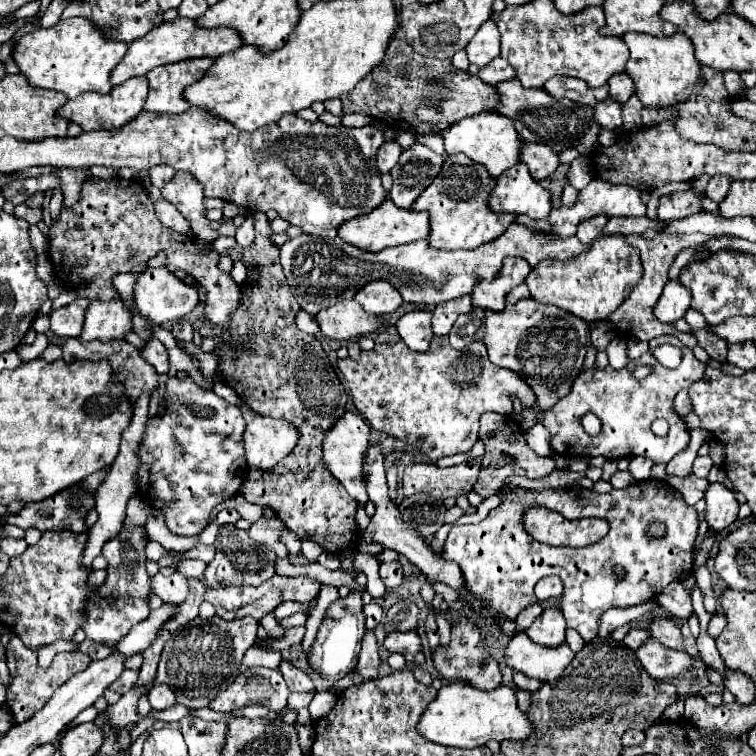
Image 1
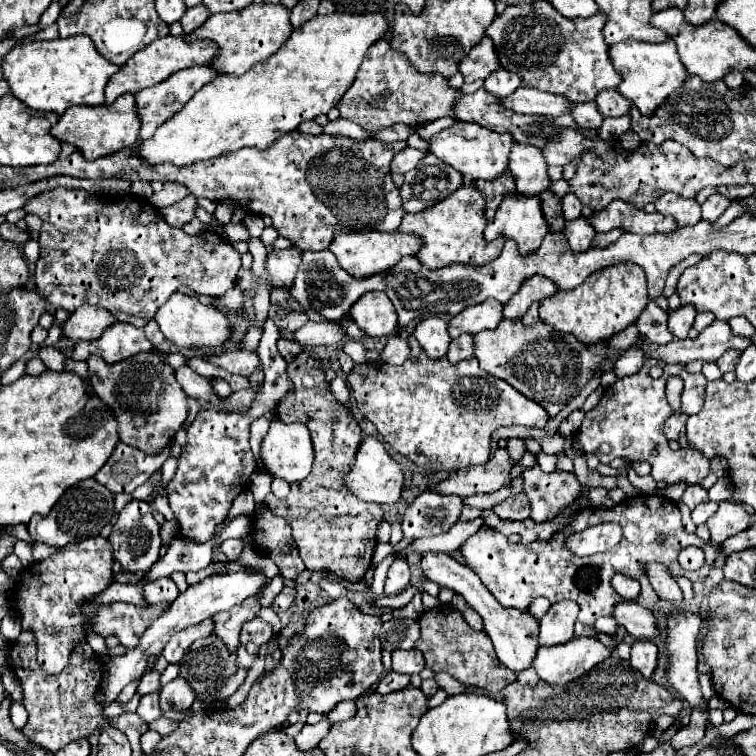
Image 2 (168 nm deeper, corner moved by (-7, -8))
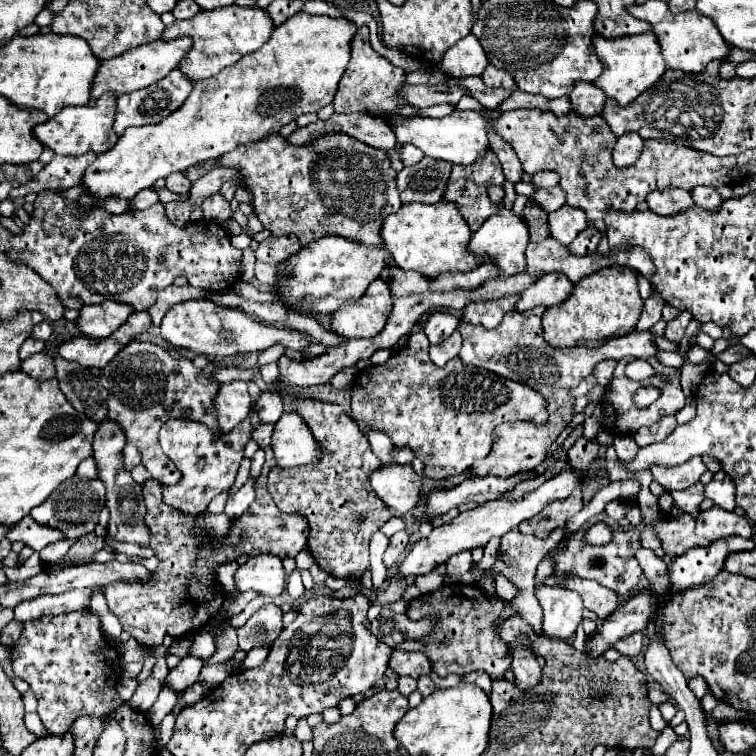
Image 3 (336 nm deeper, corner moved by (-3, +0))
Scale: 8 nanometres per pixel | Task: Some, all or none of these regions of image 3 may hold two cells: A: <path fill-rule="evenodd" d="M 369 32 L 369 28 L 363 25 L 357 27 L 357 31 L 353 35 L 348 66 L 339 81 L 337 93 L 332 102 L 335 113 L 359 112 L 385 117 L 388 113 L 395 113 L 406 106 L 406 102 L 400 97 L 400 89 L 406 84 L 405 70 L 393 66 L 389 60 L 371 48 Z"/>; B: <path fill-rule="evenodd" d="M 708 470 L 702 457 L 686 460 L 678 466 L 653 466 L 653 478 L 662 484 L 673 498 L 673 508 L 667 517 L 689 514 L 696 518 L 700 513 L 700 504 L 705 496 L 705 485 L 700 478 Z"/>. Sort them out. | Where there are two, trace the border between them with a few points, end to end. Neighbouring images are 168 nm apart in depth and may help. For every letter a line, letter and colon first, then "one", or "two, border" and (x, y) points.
A: one
B: two, border (699, 481), (683, 489), (671, 489), (669, 491)

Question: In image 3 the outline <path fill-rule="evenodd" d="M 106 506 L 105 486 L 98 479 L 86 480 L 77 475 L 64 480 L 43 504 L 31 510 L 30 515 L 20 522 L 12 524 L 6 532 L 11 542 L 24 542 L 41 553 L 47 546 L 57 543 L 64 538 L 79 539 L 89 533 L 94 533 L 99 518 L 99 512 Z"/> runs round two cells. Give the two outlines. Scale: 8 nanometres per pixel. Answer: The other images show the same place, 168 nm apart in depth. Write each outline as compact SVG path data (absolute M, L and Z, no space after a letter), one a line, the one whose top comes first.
M77 475L64 480L43 504L36 506L30 512L31 518L45 527L56 528L64 538L79 539L89 533L94 533L99 518L99 512L106 506L105 486L98 479L86 480Z
M30 515L25 516L25 518L22 518L16 524L12 524L6 532L6 535L7 539L11 542L20 540L39 553L47 546L64 539L61 531L38 524Z

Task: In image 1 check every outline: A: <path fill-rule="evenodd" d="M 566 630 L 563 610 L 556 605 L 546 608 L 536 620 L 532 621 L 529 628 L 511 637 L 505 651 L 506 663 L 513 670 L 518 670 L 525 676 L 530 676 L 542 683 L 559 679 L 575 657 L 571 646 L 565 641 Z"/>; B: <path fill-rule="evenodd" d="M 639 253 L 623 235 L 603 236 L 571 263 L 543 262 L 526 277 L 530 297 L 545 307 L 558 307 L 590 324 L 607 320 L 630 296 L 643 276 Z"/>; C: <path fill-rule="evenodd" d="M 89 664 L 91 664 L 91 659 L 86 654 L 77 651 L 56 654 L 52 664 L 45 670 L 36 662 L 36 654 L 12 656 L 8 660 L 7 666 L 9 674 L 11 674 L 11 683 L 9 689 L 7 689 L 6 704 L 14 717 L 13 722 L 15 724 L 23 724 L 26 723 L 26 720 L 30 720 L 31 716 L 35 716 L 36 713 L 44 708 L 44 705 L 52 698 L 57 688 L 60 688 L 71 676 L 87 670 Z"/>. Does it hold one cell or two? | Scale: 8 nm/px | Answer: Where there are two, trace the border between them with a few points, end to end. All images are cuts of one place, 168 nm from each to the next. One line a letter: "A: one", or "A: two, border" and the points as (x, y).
A: two, border (524, 632), (536, 643), (549, 647), (562, 643), (564, 640)
B: one
C: one

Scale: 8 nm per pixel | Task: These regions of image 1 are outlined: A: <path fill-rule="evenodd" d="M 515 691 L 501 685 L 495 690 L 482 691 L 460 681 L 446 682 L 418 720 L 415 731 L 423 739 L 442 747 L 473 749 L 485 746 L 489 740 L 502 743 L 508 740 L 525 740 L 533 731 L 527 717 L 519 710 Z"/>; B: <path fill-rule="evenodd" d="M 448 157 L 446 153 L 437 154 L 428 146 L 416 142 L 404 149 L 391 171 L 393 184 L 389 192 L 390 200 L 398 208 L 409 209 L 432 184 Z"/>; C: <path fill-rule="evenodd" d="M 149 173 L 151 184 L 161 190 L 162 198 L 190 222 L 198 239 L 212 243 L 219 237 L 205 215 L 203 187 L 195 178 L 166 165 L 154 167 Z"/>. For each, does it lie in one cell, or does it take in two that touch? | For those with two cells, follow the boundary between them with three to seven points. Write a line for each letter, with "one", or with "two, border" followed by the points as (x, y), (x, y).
A: one
B: one
C: two, border (175, 171), (172, 178), (161, 191)

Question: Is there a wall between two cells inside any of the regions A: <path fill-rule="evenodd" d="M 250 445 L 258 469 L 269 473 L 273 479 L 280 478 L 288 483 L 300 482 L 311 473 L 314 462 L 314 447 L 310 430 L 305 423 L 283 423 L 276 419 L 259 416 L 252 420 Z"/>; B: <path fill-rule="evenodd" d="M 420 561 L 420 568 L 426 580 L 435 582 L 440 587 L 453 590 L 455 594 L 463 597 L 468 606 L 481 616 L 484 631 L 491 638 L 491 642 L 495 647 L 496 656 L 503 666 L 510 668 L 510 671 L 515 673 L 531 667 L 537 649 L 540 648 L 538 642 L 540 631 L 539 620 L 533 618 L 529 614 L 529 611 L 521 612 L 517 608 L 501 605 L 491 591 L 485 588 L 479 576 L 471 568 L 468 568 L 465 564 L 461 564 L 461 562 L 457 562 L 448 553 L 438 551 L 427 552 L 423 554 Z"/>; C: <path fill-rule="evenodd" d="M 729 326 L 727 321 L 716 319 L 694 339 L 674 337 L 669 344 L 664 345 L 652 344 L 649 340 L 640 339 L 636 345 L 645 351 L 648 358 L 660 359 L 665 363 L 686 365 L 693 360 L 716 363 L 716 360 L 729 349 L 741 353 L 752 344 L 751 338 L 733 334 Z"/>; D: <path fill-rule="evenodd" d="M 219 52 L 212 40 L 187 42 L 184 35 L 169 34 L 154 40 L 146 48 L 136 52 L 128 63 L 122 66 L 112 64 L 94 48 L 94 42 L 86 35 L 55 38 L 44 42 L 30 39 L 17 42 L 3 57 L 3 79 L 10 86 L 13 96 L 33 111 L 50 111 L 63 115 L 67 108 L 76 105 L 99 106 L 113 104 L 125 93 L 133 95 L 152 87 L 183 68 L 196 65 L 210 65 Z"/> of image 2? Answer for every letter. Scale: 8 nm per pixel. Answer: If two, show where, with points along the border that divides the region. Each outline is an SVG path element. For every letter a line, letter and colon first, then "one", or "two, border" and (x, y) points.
A: two, border (271, 420), (265, 435), (260, 441), (259, 447), (259, 459), (263, 469)
B: one
C: one
D: two, border (120, 66), (106, 82), (103, 93), (104, 102)

